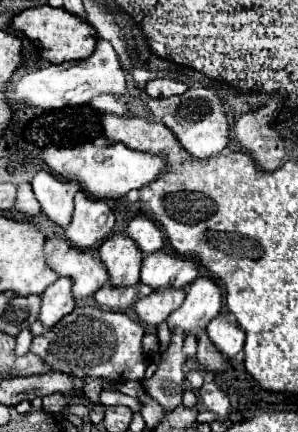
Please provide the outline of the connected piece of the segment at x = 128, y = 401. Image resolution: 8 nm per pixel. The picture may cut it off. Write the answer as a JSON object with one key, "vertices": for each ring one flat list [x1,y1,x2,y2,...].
{"vertices":[[104,390,100,393,100,403,105,406,128,406,133,412,141,410,141,403,128,395,125,395,118,390]]}

